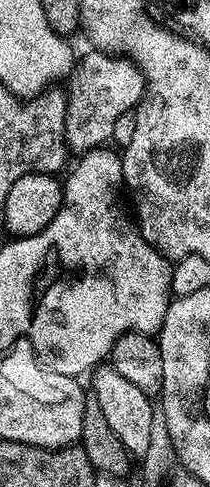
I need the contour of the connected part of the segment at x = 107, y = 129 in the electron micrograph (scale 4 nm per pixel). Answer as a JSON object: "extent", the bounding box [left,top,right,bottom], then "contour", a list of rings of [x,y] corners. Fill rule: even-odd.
{"extent":[63,49,145,153],"contour":[[[94,49],[88,52],[76,62],[66,84],[68,87],[65,87],[67,108],[63,142],[71,153],[102,148],[106,144],[103,142],[114,133],[119,118],[138,105],[145,86],[143,75],[130,59],[122,55],[106,55]]]}

